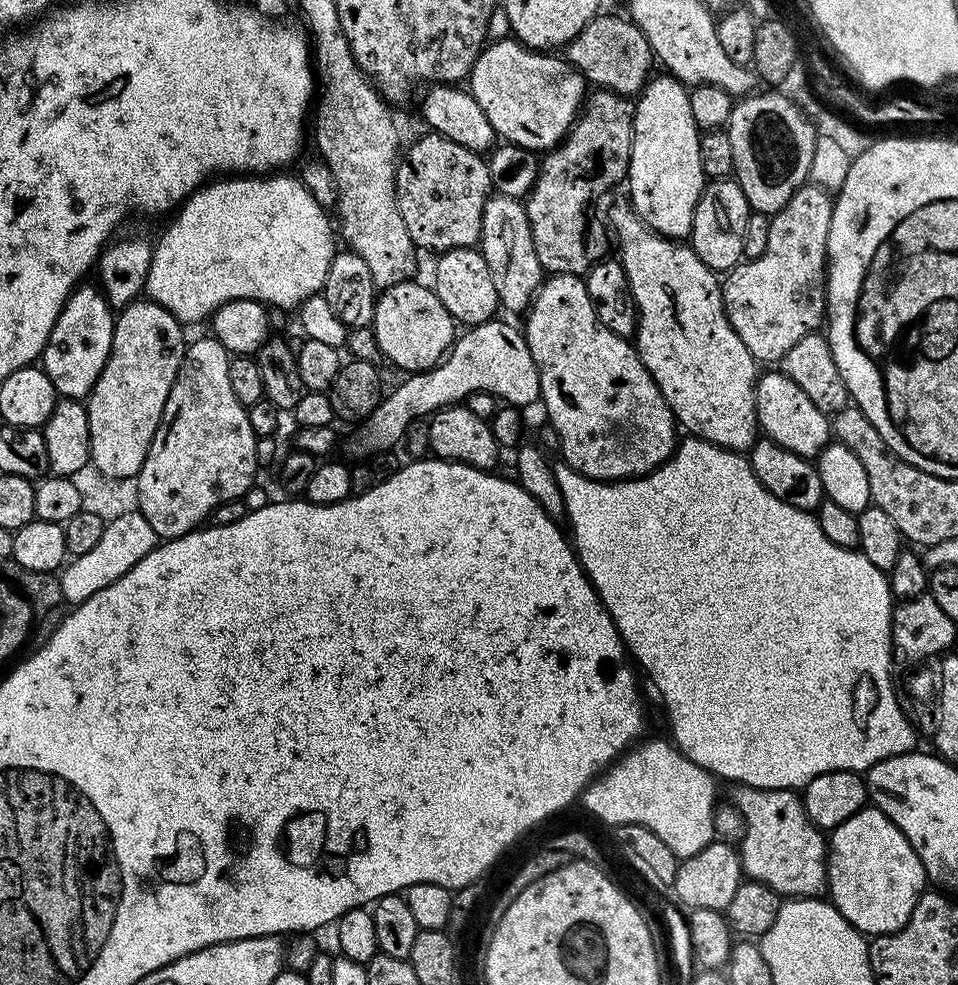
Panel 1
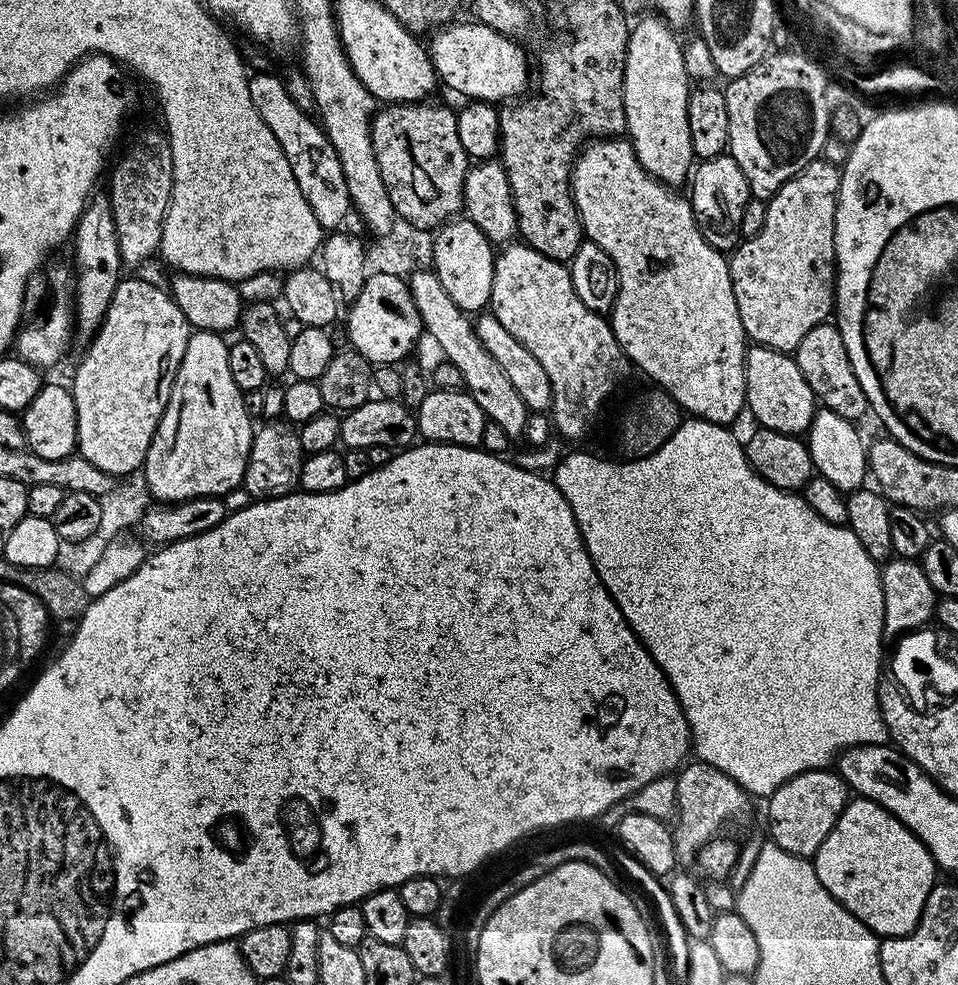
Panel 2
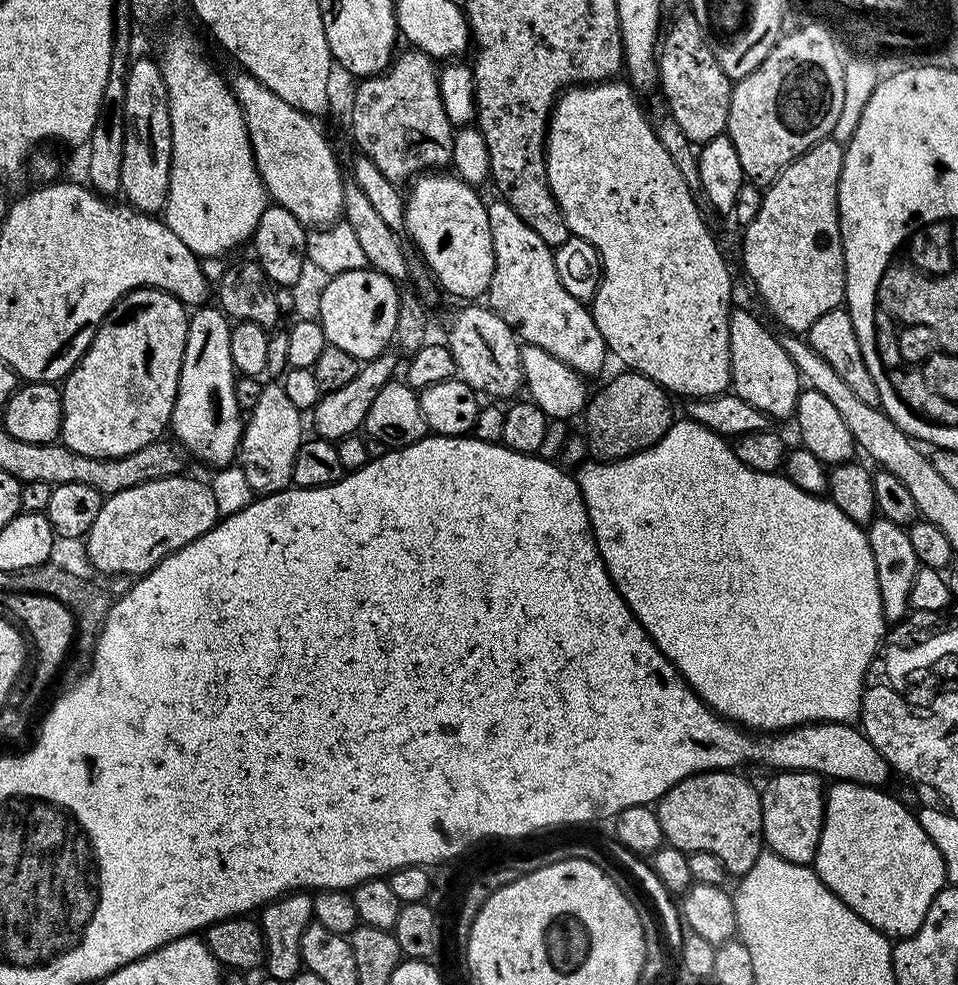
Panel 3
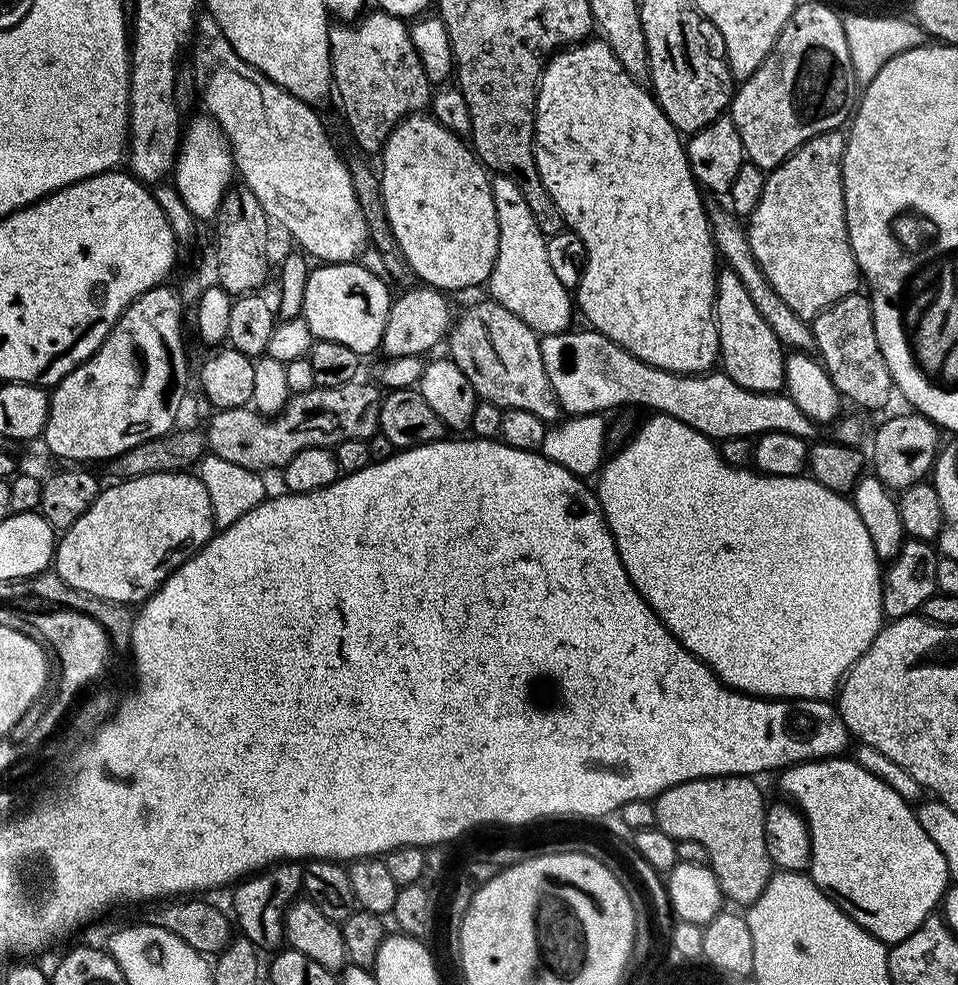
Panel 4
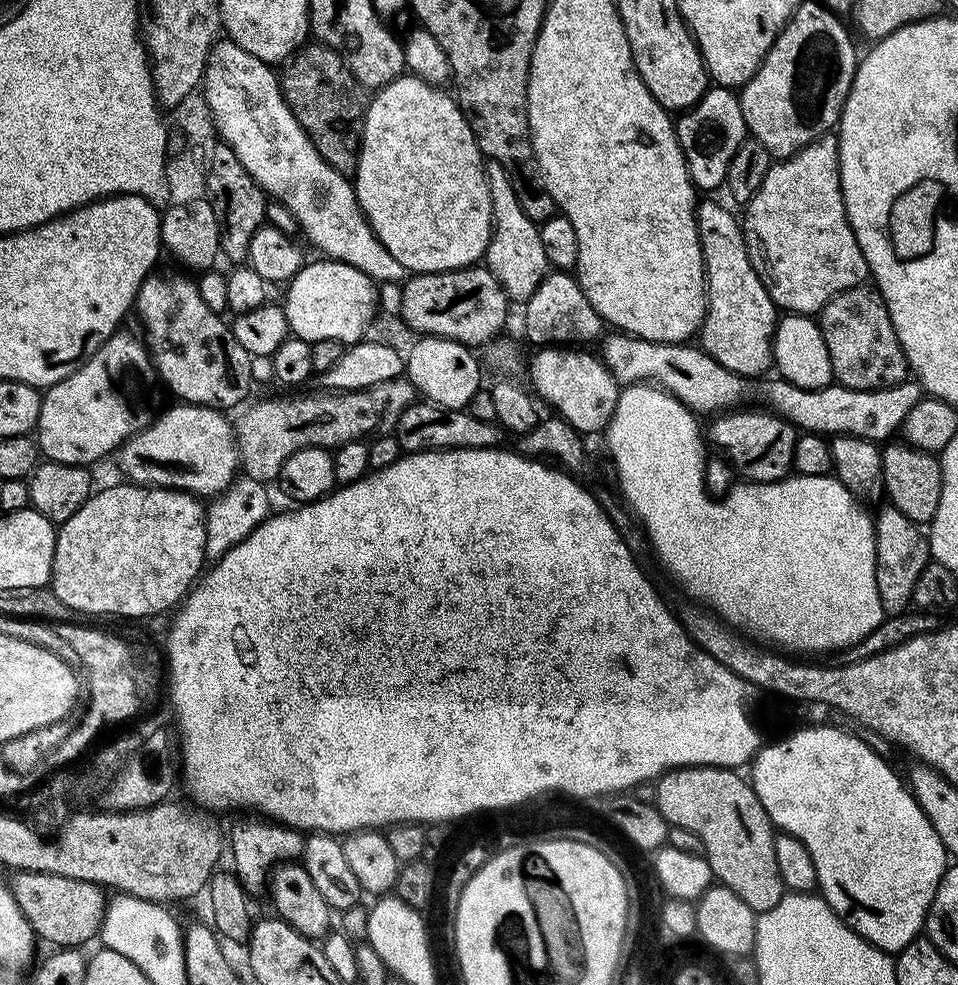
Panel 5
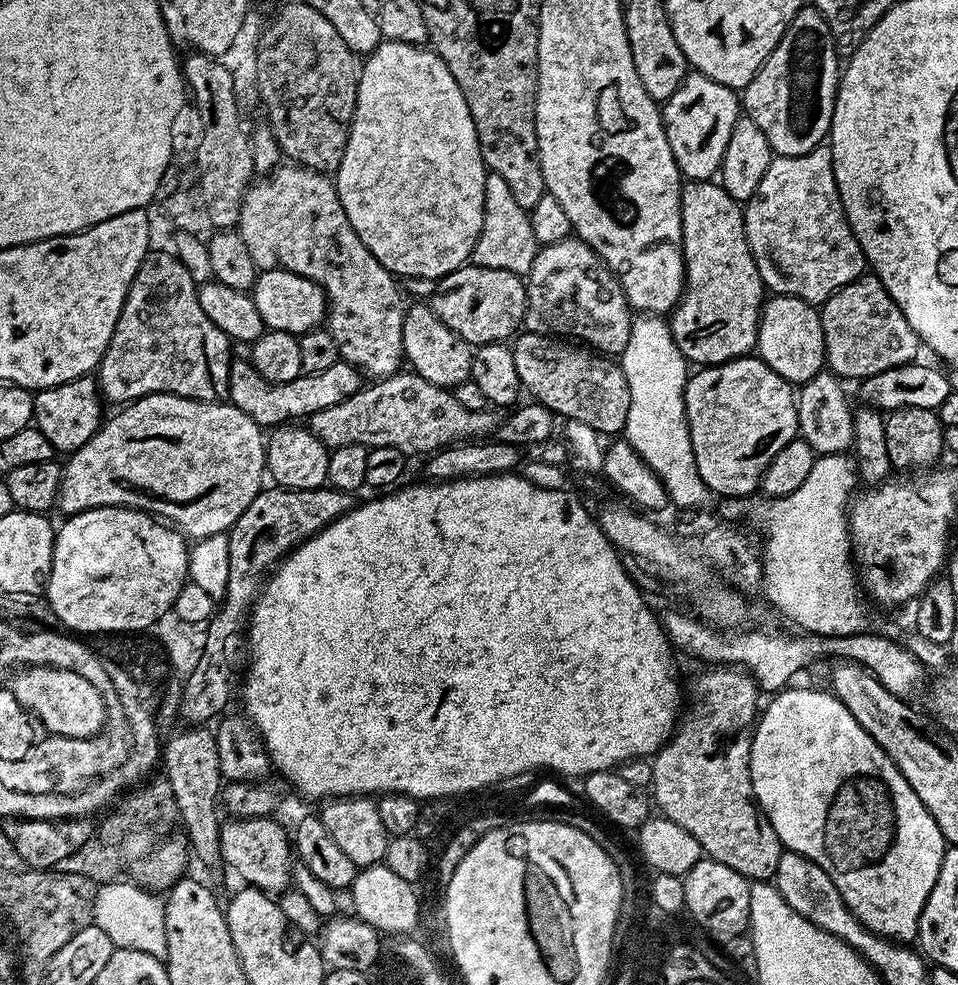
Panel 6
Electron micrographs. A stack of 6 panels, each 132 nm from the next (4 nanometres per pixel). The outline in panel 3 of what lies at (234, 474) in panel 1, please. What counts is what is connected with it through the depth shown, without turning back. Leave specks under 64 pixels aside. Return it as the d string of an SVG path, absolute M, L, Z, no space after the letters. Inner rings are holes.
M197 307L188 321L186 350L182 358L170 432L198 459L213 466L228 466L237 459L242 431L242 409L236 397L238 376L230 358L232 324L219 307L208 307Z

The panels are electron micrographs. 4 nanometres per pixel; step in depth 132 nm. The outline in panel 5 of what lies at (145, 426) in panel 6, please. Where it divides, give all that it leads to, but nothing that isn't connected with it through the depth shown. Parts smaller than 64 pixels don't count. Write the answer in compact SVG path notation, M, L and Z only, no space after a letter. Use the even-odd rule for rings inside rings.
M183 402L173 403L173 408L168 408L164 413L157 415L155 419L149 423L147 428L143 428L141 432L131 436L124 441L122 447L119 449L118 457L120 456L120 468L125 472L127 479L131 483L141 485L145 488L176 488L179 492L189 492L190 495L197 498L212 498L217 493L221 493L229 484L236 480L238 476L238 465L240 464L240 451L236 449L236 429L231 419L227 420L223 411L215 408L204 408L200 404L185 404Z

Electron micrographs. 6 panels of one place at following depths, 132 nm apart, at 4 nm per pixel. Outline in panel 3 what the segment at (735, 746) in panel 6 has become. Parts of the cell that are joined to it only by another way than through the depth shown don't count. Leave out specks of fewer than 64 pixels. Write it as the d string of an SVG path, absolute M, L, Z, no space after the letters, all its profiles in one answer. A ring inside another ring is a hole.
M721 770L719 772L696 772L682 782L678 782L655 805L657 820L661 824L661 832L665 841L671 847L689 854L705 852L713 856L728 872L733 872L736 878L745 876L758 862L760 853L765 851L764 831L762 830L762 806L757 785L752 785L736 770Z

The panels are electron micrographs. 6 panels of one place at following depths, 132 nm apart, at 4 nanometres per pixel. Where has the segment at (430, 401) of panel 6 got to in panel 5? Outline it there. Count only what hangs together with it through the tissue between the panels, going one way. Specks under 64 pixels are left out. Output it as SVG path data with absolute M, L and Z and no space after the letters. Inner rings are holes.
M404 376L353 392L319 391L309 396L280 396L277 400L249 403L243 409L245 412L235 417L236 449L240 451L240 464L245 477L263 482L275 481L286 458L290 458L290 454L298 454L298 450L335 450L346 442L368 442L377 436L395 433L402 410L410 407L418 396L416 387Z

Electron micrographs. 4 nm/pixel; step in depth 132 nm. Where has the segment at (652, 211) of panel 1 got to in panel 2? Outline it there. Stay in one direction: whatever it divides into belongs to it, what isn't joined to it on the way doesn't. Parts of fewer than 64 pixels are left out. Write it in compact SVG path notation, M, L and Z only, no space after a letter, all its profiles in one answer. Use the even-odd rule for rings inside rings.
M655 14L645 15L643 18L631 25L628 34L628 56L624 60L624 122L627 135L630 137L632 149L636 151L638 162L649 172L656 180L669 186L680 186L680 184L689 179L690 173L694 168L694 157L692 147L690 146L690 118L688 117L688 94L690 91L690 79L687 76L686 66L684 65L684 50L681 41L676 41L677 33L659 16Z

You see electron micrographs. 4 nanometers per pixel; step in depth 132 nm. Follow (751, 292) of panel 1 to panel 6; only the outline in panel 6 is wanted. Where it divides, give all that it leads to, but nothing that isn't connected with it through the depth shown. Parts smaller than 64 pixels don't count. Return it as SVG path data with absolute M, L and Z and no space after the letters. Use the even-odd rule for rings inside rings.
M827 143L801 156L776 156L770 162L758 190L743 205L744 233L765 289L778 296L793 296L819 306L842 286L865 275L864 251L848 224L832 169L832 150Z

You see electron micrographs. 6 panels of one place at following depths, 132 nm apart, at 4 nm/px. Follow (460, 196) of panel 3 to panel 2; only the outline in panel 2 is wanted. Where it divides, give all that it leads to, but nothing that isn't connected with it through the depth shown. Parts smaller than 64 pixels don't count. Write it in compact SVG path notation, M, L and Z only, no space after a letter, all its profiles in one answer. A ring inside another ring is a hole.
M453 218L435 233L431 267L438 274L446 294L465 314L476 314L489 307L492 298L492 283L496 269L497 253L486 234L467 218Z

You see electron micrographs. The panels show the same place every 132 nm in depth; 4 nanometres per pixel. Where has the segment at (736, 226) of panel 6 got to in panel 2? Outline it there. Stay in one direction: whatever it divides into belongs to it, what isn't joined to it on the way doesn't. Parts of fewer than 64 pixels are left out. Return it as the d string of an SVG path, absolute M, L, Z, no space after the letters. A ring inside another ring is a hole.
M749 347L746 366L746 408L761 428L778 430L782 434L803 437L818 411L814 390L802 378L795 355L773 348Z

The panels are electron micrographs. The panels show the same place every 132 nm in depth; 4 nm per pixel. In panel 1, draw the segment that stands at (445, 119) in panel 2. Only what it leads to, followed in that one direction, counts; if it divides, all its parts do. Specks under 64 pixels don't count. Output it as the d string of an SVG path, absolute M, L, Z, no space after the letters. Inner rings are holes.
M437 132L427 135L407 145L396 165L396 197L406 231L417 249L435 254L479 245L482 210L494 192L488 161Z

